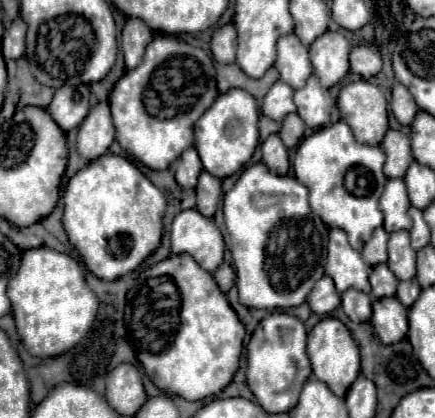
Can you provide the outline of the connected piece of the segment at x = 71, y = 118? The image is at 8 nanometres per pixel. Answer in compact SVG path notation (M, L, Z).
M77 85L57 89L47 111L63 131L77 127L89 113L89 87Z

